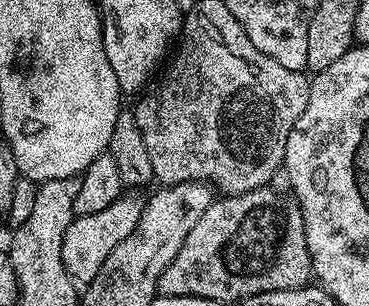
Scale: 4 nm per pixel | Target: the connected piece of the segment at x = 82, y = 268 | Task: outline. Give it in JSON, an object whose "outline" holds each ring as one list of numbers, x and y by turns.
{"outline":[[122,194,106,210,98,210,98,214,76,216,66,226,66,238,62,238,62,266,66,266,68,275,77,285,86,286,102,270,102,262,110,258,114,246,118,242,130,238,134,234,134,226,138,226,138,218,142,218,144,200,136,194]]}

